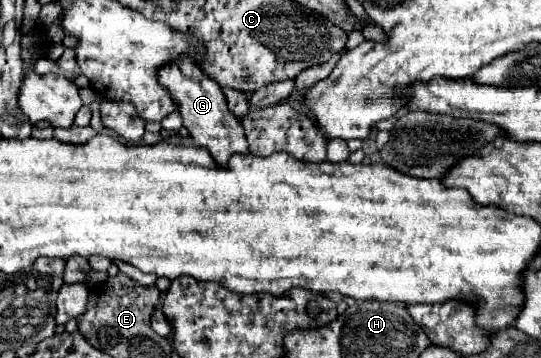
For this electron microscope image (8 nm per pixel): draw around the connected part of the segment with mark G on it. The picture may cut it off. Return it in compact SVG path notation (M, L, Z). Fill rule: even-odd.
M191 60L173 62L159 70L159 82L171 92L173 100L179 106L183 116L183 126L189 130L191 138L207 148L219 166L227 166L233 154L247 154L249 146L245 140L245 130L237 116L233 116L227 108L227 100L217 82L213 82L207 74L203 74Z

